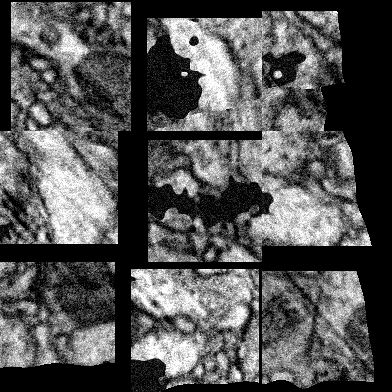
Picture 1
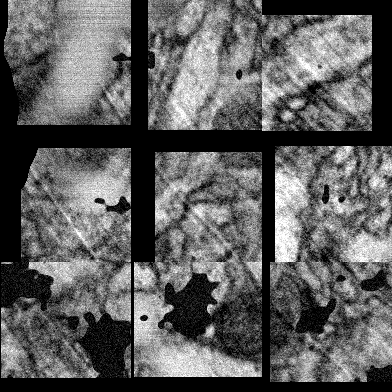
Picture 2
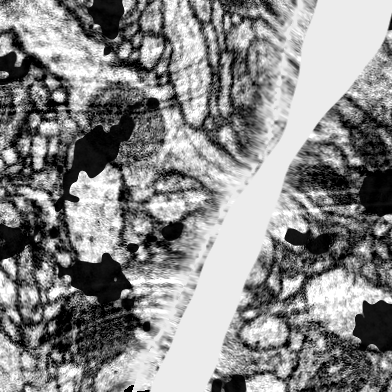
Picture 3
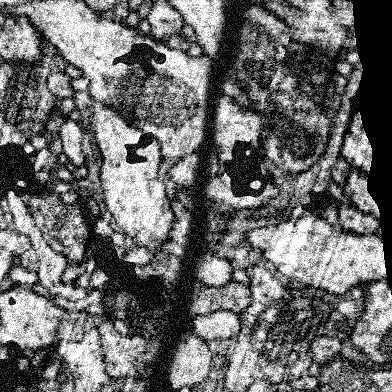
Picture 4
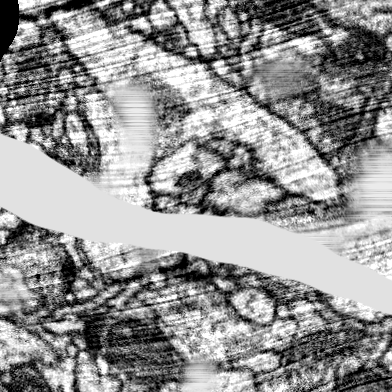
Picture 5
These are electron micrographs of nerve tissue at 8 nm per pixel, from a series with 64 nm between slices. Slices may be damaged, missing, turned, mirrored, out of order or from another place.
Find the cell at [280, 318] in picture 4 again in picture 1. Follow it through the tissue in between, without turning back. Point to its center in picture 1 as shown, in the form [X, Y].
[272, 328]

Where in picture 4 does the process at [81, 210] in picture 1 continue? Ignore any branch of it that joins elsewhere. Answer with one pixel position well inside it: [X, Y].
[137, 202]

